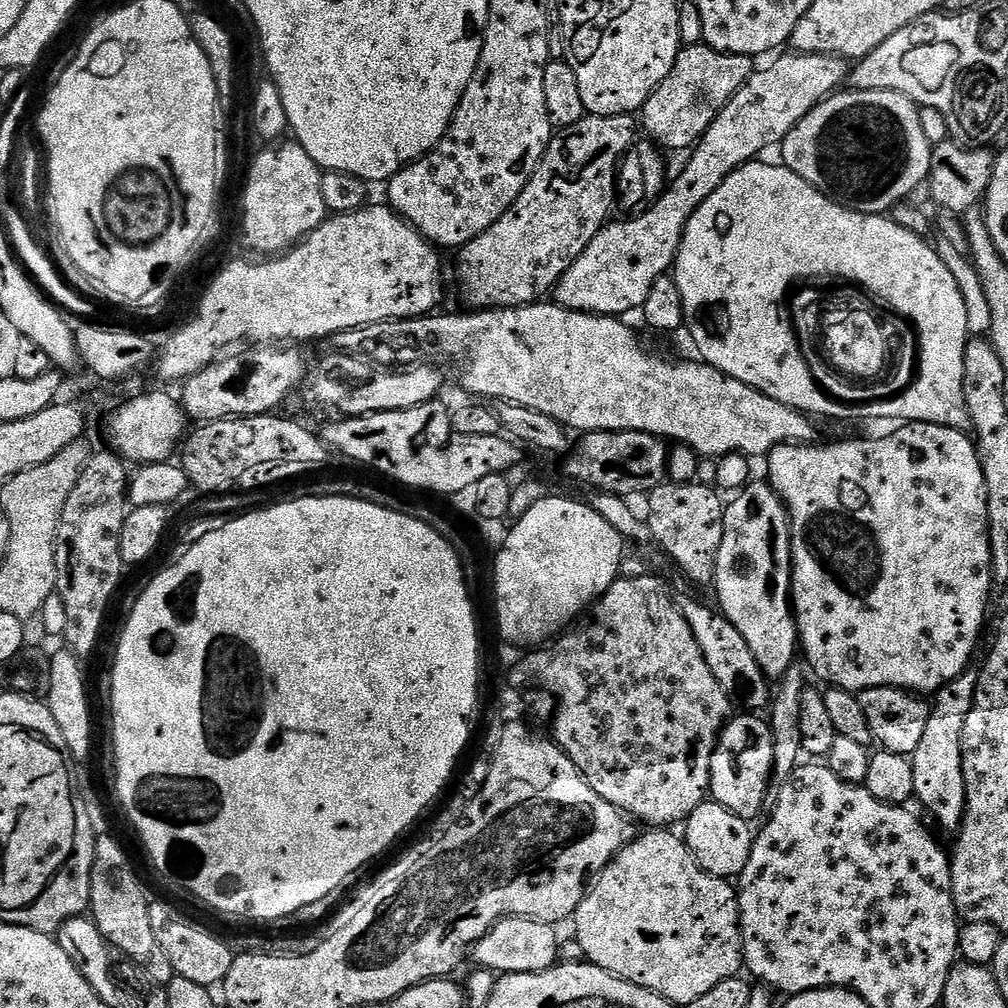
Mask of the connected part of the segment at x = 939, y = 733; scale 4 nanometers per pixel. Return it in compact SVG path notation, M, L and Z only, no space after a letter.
M969 670L958 674L958 678L954 678L949 684L944 684L938 689L931 701L930 719L926 722L926 730L918 750L914 750L914 754L910 757L914 770L915 799L920 800L921 806L936 819L938 827L945 828L946 831L952 832L951 834L959 833L966 810L966 778L962 766L962 730L966 730L966 714L970 714L974 704L974 694L978 690L979 677L979 671Z

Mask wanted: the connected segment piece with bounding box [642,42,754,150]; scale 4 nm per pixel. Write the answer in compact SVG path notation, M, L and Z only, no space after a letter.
M701 42L688 47L681 47L680 53L676 56L674 66L670 74L666 74L664 81L655 88L652 96L644 103L642 117L642 128L648 131L646 134L649 141L655 142L661 149L664 148L685 148L691 149L706 134L710 122L718 118L718 114L734 98L737 90L752 77L754 71L754 60L751 56L735 56L729 52L719 52L709 48Z

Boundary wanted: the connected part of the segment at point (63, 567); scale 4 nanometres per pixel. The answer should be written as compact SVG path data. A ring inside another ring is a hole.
M111 450L93 451L88 457L82 474L70 494L60 519L60 529L56 531L56 592L66 602L66 630L63 639L68 640L67 647L81 658L87 658L100 640L100 631L104 628L104 619L108 616L108 607L120 588L120 579L124 576L126 565L122 558L122 526L130 511L128 485L130 468L123 456Z

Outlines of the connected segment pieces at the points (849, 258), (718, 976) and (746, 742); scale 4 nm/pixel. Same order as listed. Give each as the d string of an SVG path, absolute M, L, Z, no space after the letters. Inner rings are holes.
M764 162L743 164L741 168L734 170L728 175L726 182L722 182L722 186L718 186L718 190L714 190L714 194L710 194L710 198L706 198L706 202L702 202L698 210L694 210L684 231L682 246L676 255L674 279L678 286L678 294L682 294L686 332L692 335L692 340L700 351L699 359L703 363L714 366L718 371L724 372L730 378L738 378L738 382L746 382L746 386L756 388L762 394L791 408L797 408L799 412L811 414L813 417L829 416L832 420L900 420L896 422L937 424L959 432L968 432L972 423L970 410L966 410L964 401L964 351L970 339L966 326L966 302L962 302L962 290L958 290L958 282L954 282L954 274L946 270L946 262L942 262L935 247L931 243L927 244L929 241L925 237L898 226L887 215L871 216L865 212L846 208L843 204L835 204L823 192L810 186L802 178L798 178L798 174L794 174L779 163L776 163L777 165L760 163ZM808 272L844 272L844 276L856 276L856 280L864 280L868 288L876 288L880 296L888 296L888 300L892 300L892 304L896 304L900 312L908 312L908 316L912 316L912 320L920 324L920 332L924 336L924 373L920 375L920 384L916 384L916 388L912 388L912 392L908 392L904 400L896 400L896 404L872 404L872 408L848 408L841 404L832 404L832 400L824 400L824 396L820 396L820 392L812 388L812 380L808 380L808 368L800 364L796 344L792 344L792 332L788 332L788 324L784 321L784 308L780 308L780 300L784 300L784 288L788 288L788 280L792 280L792 276L808 276Z
M648 830L645 836L637 835L626 845L612 861L603 868L594 883L584 893L582 902L578 906L574 923L576 923L576 944L584 951L583 959L587 963L606 970L610 975L622 978L634 986L642 986L654 994L669 1000L673 1006L687 1006L694 1002L694 998L702 998L709 990L714 990L718 982L739 977L744 962L744 940L740 936L740 901L735 887L732 888L723 876L712 876L695 860L692 851L683 835L672 830Z
M756 714L733 715L720 731L714 754L710 758L710 796L717 804L730 810L738 818L749 822L764 808L768 796L772 767L774 766L774 742L767 719Z

